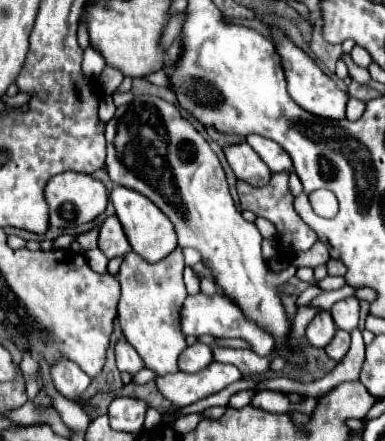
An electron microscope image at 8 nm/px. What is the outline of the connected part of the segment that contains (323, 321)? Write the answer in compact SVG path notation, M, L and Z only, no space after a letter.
M327 311L317 313L313 317L313 321L307 325L307 341L313 347L325 347L333 339L335 331L337 331L337 325L335 325L333 317Z

